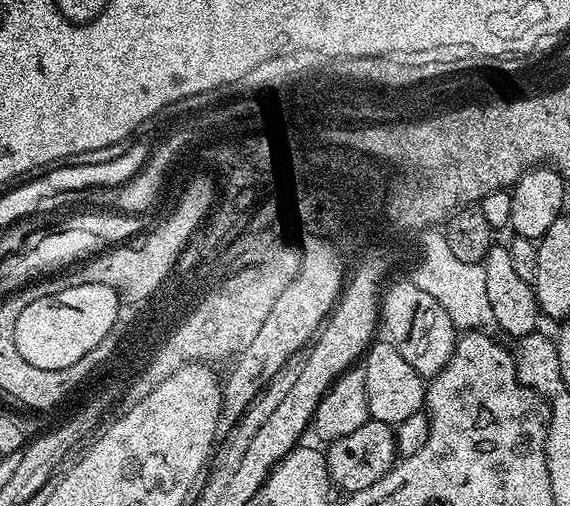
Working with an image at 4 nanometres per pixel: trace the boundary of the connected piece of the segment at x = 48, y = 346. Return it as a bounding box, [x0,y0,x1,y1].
[20,283,118,369]

